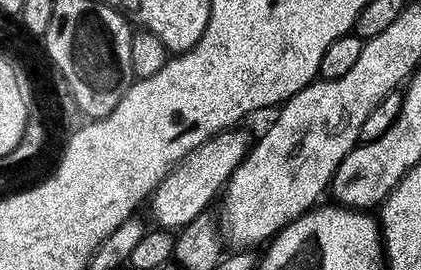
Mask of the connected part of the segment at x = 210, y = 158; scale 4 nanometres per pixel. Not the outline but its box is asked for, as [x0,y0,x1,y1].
[149,130,249,230]

